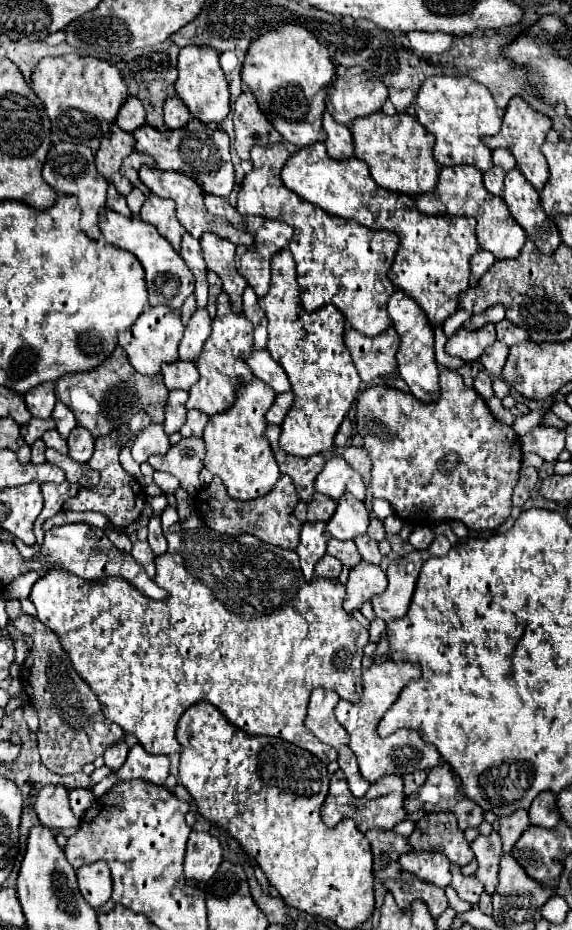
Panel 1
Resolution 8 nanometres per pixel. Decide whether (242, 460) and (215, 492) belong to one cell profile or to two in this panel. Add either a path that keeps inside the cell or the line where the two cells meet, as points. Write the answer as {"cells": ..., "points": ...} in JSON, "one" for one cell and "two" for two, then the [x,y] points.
{"cells":"two","points":[[214,475],[221,478],[227,489],[227,494],[230,494],[231,498],[247,501],[268,494],[275,487],[282,473]]}

